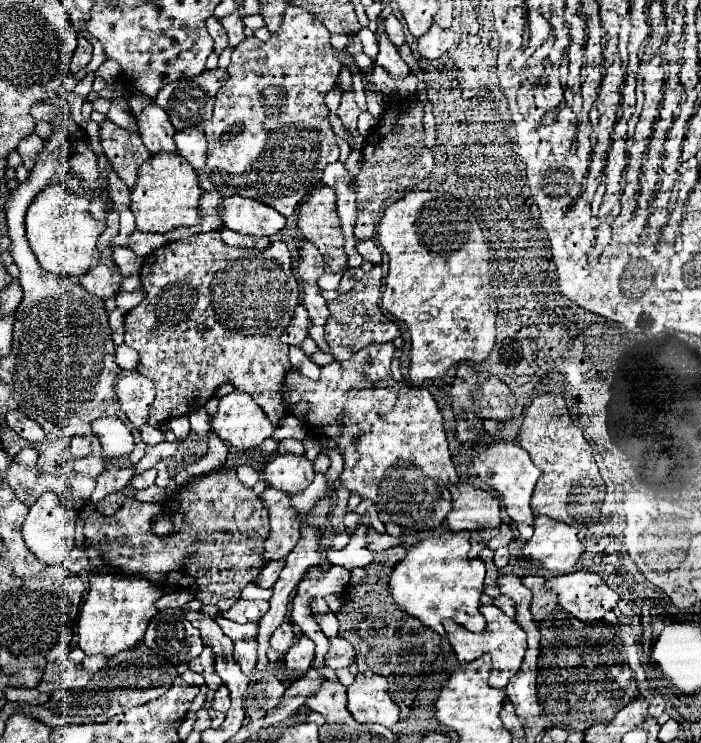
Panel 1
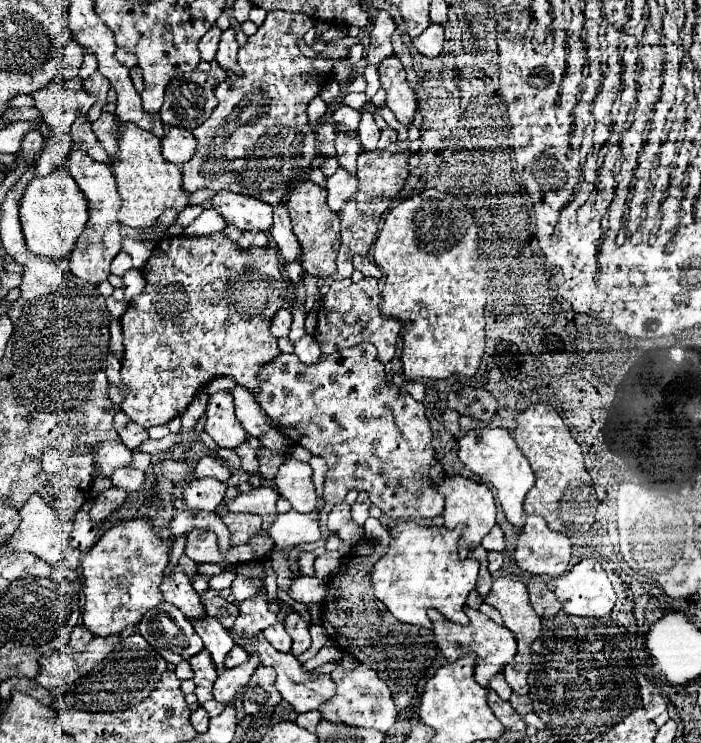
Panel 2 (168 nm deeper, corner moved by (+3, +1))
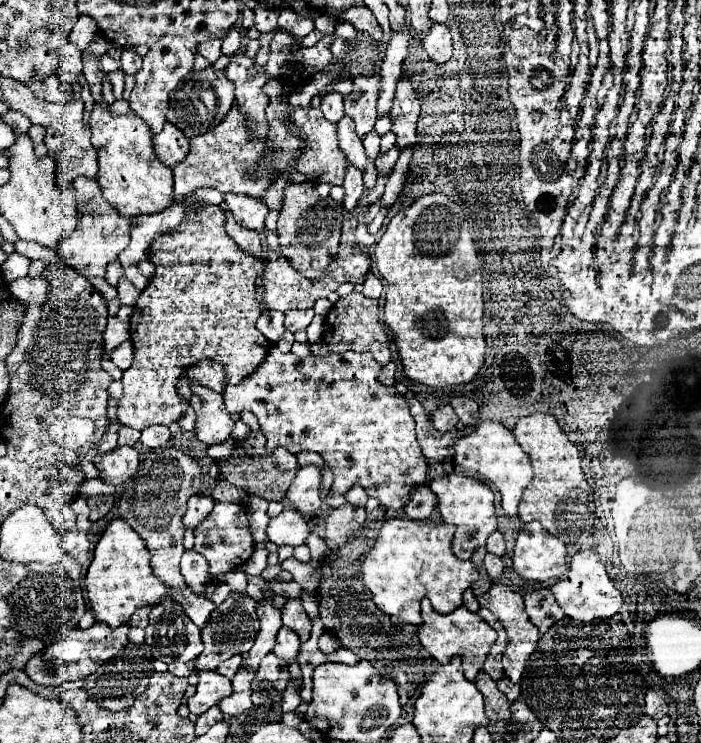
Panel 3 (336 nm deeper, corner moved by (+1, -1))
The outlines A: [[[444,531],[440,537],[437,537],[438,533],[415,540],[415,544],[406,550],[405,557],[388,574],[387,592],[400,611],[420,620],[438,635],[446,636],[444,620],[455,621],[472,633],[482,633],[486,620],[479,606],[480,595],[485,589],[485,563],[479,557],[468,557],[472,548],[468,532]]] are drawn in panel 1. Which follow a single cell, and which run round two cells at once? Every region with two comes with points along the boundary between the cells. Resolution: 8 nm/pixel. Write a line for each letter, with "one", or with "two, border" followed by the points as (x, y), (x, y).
A: one

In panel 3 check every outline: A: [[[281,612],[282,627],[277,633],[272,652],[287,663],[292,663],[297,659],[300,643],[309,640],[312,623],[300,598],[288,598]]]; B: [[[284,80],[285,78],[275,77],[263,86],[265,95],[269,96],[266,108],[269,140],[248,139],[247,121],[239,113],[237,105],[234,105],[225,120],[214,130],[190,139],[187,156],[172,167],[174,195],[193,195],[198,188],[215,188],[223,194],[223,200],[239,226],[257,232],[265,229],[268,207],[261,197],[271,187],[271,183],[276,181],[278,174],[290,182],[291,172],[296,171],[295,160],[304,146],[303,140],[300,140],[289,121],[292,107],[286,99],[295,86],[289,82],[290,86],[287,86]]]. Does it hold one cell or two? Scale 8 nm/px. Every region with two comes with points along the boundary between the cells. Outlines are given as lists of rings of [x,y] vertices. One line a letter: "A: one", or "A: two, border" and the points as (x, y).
A: two, border (282, 626), (286, 625), (289, 627), (298, 636), (300, 642)
B: two, border (223, 195), (227, 192), (234, 192), (260, 197)

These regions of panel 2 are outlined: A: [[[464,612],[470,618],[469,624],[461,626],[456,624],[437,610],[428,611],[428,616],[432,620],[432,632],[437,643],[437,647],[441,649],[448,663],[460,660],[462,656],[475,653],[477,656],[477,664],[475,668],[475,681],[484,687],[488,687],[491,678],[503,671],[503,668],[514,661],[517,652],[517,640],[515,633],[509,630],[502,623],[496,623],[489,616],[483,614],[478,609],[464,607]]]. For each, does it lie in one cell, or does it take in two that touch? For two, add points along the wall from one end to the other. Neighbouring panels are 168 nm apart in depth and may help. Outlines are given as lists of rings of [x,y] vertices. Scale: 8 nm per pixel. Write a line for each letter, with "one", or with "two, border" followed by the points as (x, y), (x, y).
A: one

